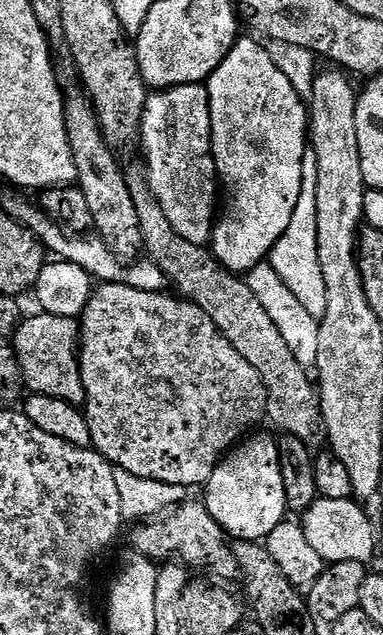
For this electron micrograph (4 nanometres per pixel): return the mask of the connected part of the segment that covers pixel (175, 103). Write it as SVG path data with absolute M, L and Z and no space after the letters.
M192 83L187 87L174 87L150 94L141 124L139 143L140 146L145 146L145 159L149 162L149 187L153 190L157 203L167 213L167 219L171 221L171 225L175 225L179 237L187 237L187 241L200 247L206 246L212 240L215 212L219 207L219 176L213 160L212 115L208 86Z

